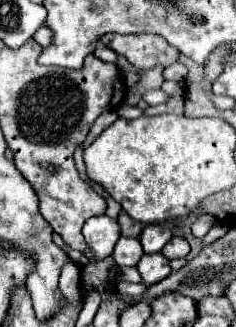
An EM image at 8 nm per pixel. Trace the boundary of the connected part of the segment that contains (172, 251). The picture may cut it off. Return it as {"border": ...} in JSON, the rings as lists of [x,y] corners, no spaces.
{"border":[[[174,236],[164,248],[162,248],[162,254],[168,258],[168,260],[174,260],[174,258],[186,258],[190,252],[190,246],[184,238],[180,236]]]}

